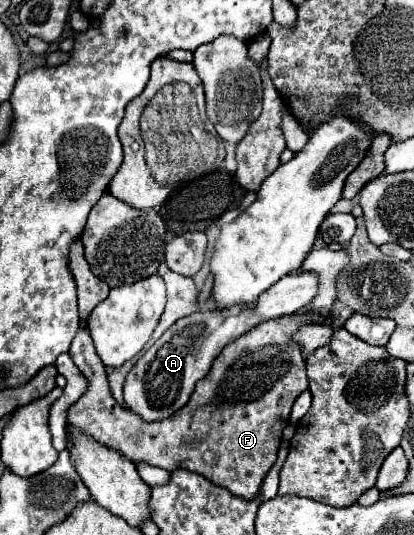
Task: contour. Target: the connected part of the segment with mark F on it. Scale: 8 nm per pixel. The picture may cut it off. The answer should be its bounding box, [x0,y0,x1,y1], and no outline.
[67,311,331,499]

